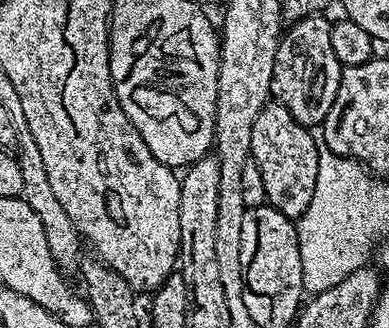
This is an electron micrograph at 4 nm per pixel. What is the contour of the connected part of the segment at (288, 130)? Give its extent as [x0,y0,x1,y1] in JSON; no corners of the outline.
[250,102,319,221]

